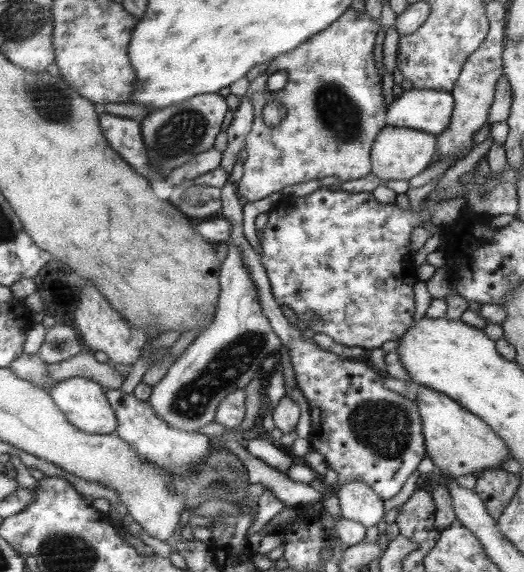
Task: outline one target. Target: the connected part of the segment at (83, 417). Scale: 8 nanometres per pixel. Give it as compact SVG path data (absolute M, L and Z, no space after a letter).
M78 376L61 380L53 383L53 387L48 390L53 398L54 404L57 404L58 410L65 414L67 420L74 428L85 433L110 434L117 428L117 416L106 402L107 397L102 392L102 387L97 381Z

